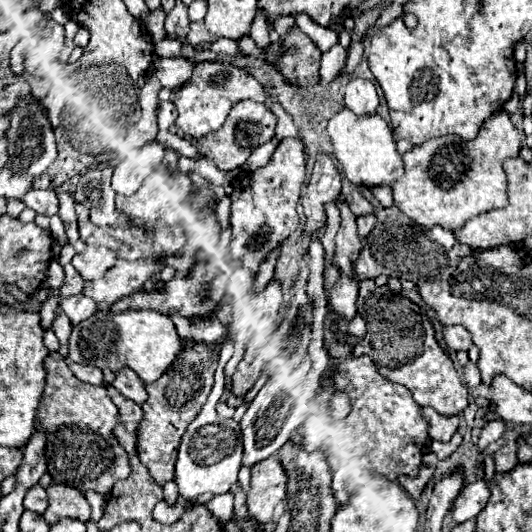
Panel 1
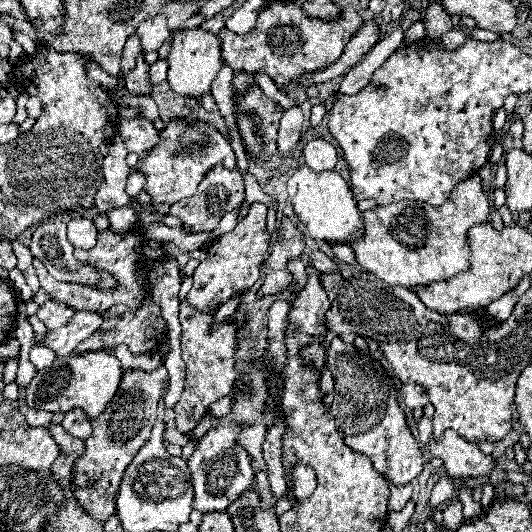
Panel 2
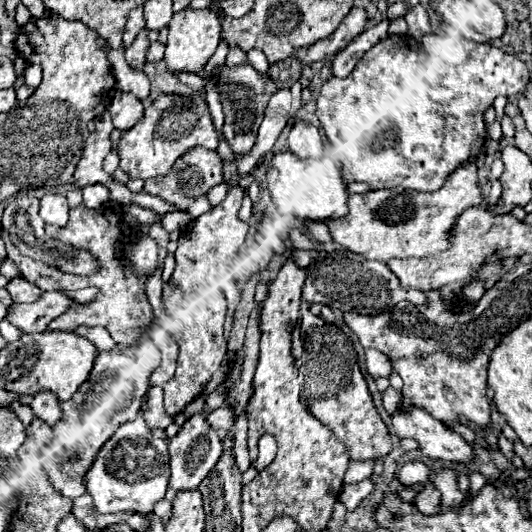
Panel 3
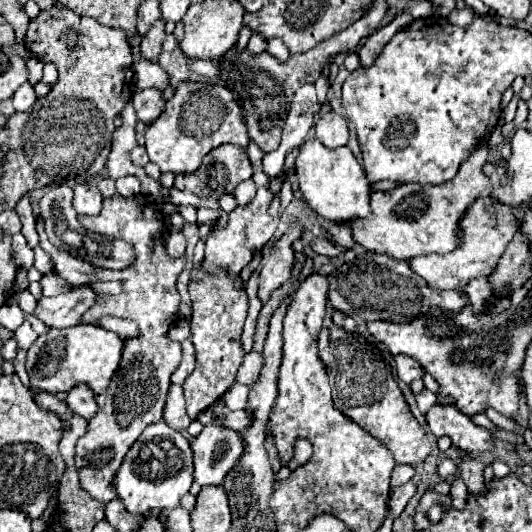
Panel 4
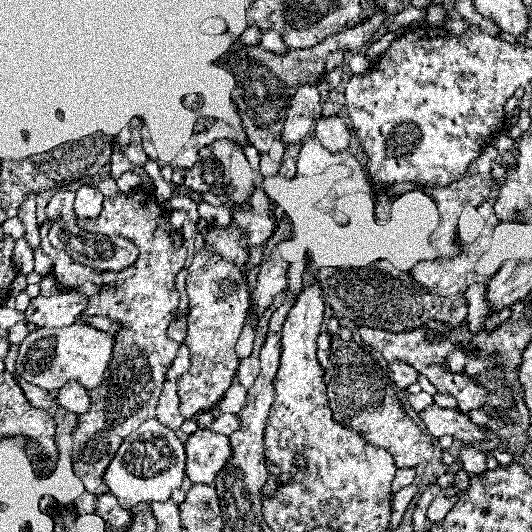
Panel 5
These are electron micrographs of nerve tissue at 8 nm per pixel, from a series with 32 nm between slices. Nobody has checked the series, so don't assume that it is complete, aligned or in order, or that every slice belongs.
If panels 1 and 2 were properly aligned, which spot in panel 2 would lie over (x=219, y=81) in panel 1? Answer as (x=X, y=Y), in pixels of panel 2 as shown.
(x=190, y=144)

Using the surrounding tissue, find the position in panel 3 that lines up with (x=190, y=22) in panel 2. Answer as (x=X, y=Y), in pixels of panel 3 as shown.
(x=191, y=5)

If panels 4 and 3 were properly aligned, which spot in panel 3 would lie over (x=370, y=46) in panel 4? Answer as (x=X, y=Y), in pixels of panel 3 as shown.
(x=346, y=56)

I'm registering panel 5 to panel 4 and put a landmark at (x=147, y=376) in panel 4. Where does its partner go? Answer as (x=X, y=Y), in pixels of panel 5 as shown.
(x=141, y=374)

